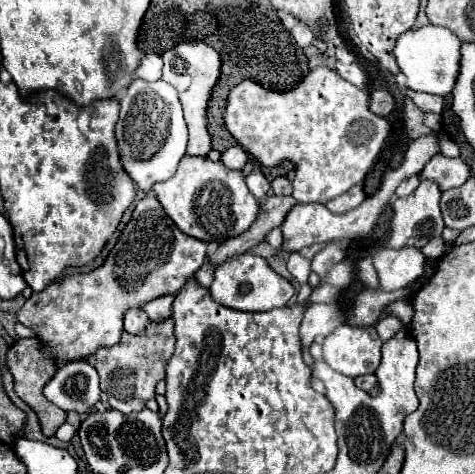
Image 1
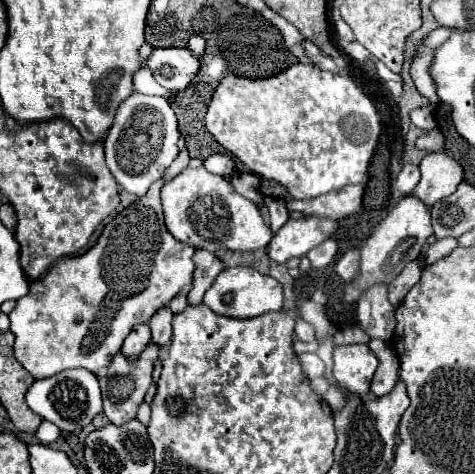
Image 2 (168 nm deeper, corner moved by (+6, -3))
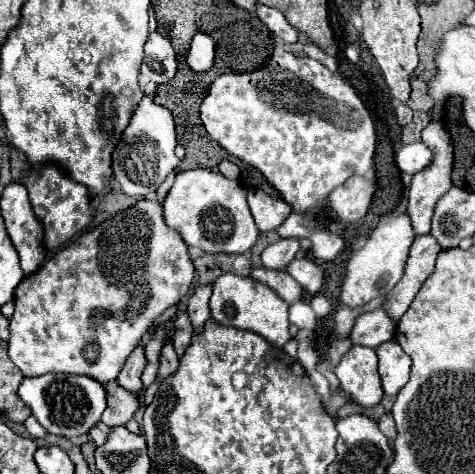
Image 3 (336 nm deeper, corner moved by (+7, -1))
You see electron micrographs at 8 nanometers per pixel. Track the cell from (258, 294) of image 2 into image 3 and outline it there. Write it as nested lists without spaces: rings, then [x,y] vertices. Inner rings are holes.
[[[224,274],[212,284],[212,298],[210,298],[210,310],[212,318],[218,324],[234,326],[240,330],[250,330],[260,334],[264,340],[274,344],[276,348],[282,348],[290,340],[288,332],[288,304],[266,284],[254,282],[252,278],[236,276],[236,274]]]

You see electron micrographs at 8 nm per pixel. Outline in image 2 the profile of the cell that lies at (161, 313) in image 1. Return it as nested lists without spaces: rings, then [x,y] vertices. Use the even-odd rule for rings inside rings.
[[[163,306],[163,310],[159,310],[147,324],[153,332],[153,342],[157,342],[159,346],[165,346],[171,342],[171,320],[173,320],[173,312]]]

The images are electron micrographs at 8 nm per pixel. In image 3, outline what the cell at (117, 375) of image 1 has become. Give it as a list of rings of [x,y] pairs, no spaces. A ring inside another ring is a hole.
[[[116,386],[112,392],[108,392],[108,406],[102,412],[102,422],[108,428],[124,426],[134,416],[136,410],[138,410],[138,396]]]

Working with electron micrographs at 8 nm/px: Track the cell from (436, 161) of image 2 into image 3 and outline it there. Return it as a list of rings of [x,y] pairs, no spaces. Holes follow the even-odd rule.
[[[430,122],[424,132],[422,132],[422,142],[426,142],[432,150],[434,150],[434,160],[428,168],[424,168],[422,172],[418,172],[412,178],[412,188],[410,188],[410,196],[408,196],[408,216],[412,222],[412,230],[414,234],[428,234],[430,232],[430,218],[434,212],[434,206],[438,202],[438,198],[448,192],[448,188],[452,186],[452,164],[454,164],[454,154],[452,154],[452,140],[448,136],[448,132],[444,130],[442,122]]]

